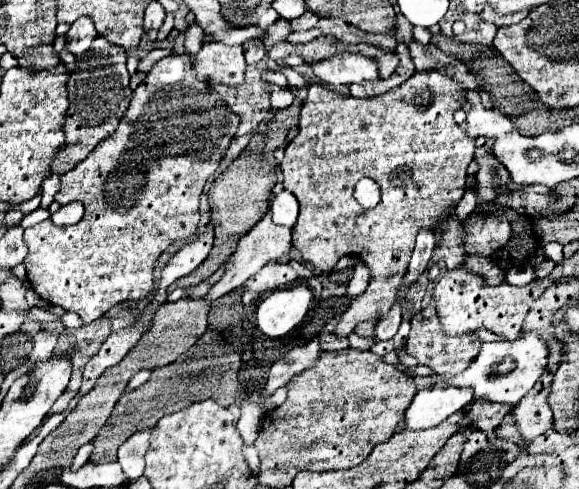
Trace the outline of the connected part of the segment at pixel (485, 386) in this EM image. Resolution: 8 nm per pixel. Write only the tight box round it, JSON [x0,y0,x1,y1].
[425,334,549,406]

